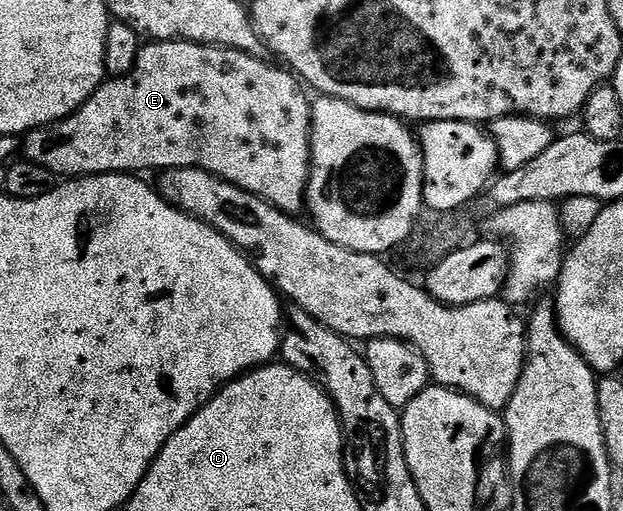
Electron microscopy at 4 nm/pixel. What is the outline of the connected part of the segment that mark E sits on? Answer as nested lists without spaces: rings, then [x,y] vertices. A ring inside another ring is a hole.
[[[158,40],[156,42],[142,43],[139,54],[135,58],[135,66],[126,76],[106,79],[105,83],[99,85],[95,90],[95,94],[91,94],[91,98],[87,98],[87,102],[83,102],[83,106],[79,106],[79,110],[75,110],[66,120],[60,120],[57,124],[48,124],[46,128],[36,128],[33,132],[26,132],[23,137],[23,156],[32,164],[43,166],[47,170],[53,172],[57,178],[80,178],[82,176],[102,176],[105,172],[127,172],[130,174],[145,174],[148,168],[157,168],[156,170],[164,170],[167,168],[202,168],[207,170],[212,176],[220,176],[226,180],[228,184],[239,186],[243,190],[247,190],[251,194],[255,194],[261,200],[266,200],[268,204],[274,204],[280,212],[288,212],[290,214],[301,214],[306,211],[305,207],[305,187],[309,181],[309,110],[311,107],[310,97],[305,97],[306,89],[299,83],[298,77],[292,71],[286,70],[284,67],[278,66],[276,63],[264,64],[264,59],[256,56],[248,56],[245,52],[240,52],[234,48],[212,48],[210,44],[192,44],[186,40]]]

